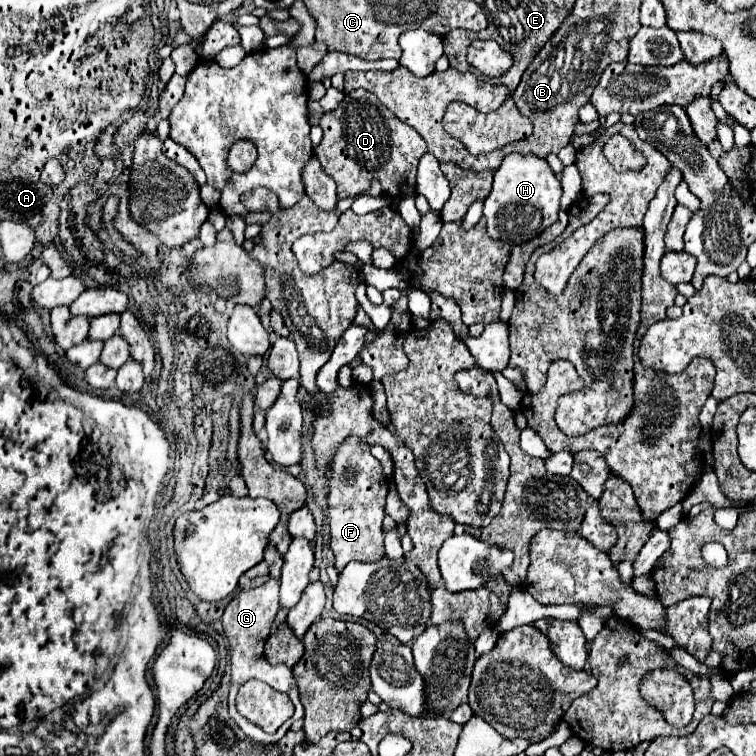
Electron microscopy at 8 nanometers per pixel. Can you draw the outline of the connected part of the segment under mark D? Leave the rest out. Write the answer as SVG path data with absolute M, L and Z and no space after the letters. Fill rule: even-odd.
M354 90L344 96L336 110L320 118L324 138L314 150L322 170L338 184L338 196L350 198L364 194L372 180L380 180L384 194L398 200L416 192L416 166L426 152L420 134L400 122L378 98L366 90Z

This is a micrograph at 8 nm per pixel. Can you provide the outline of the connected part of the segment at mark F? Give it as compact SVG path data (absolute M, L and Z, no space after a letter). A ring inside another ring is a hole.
M346 438L334 452L328 480L328 526L330 548L334 552L334 568L338 572L352 560L378 562L384 558L382 520L388 494L388 482L382 464L370 454L370 446L360 438Z

